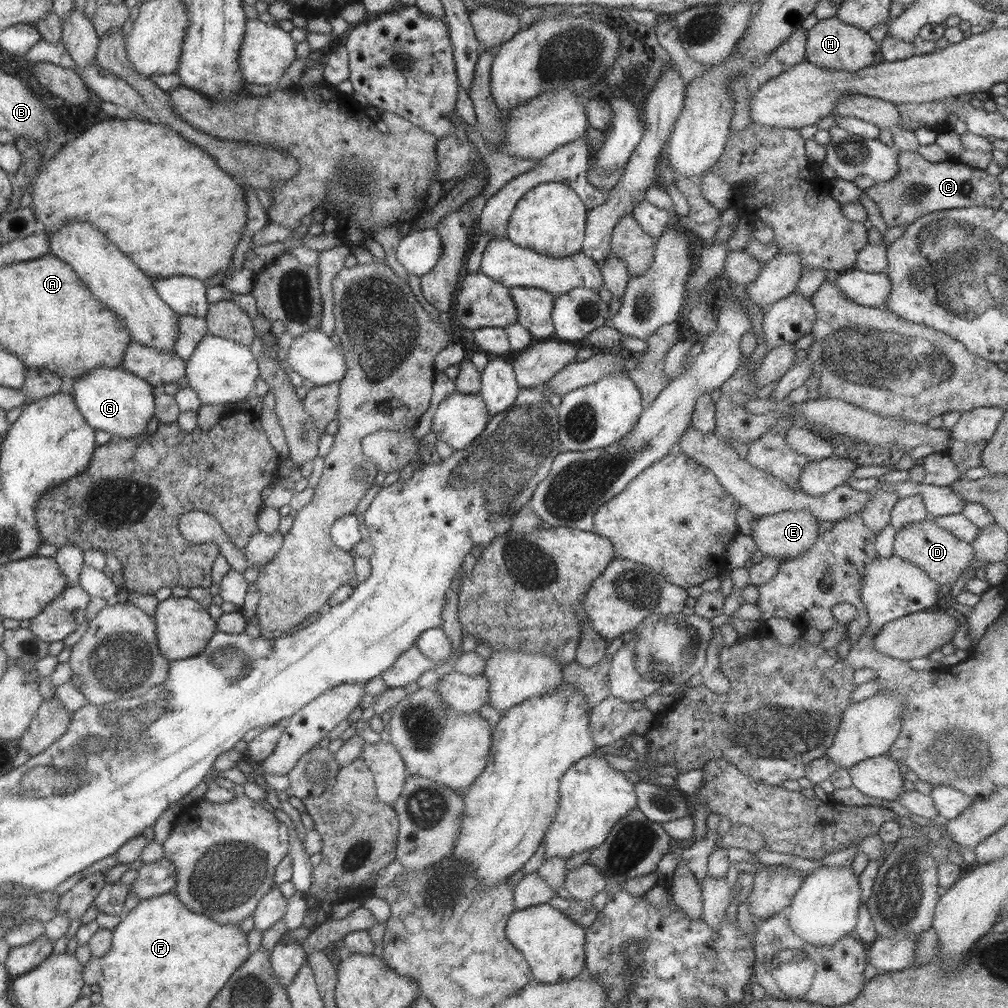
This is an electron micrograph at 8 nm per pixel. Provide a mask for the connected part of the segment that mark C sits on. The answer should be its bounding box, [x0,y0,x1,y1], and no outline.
[867,150,1004,227]

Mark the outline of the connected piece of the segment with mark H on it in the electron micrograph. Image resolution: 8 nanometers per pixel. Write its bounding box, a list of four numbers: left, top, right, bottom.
[805,15,885,73]

